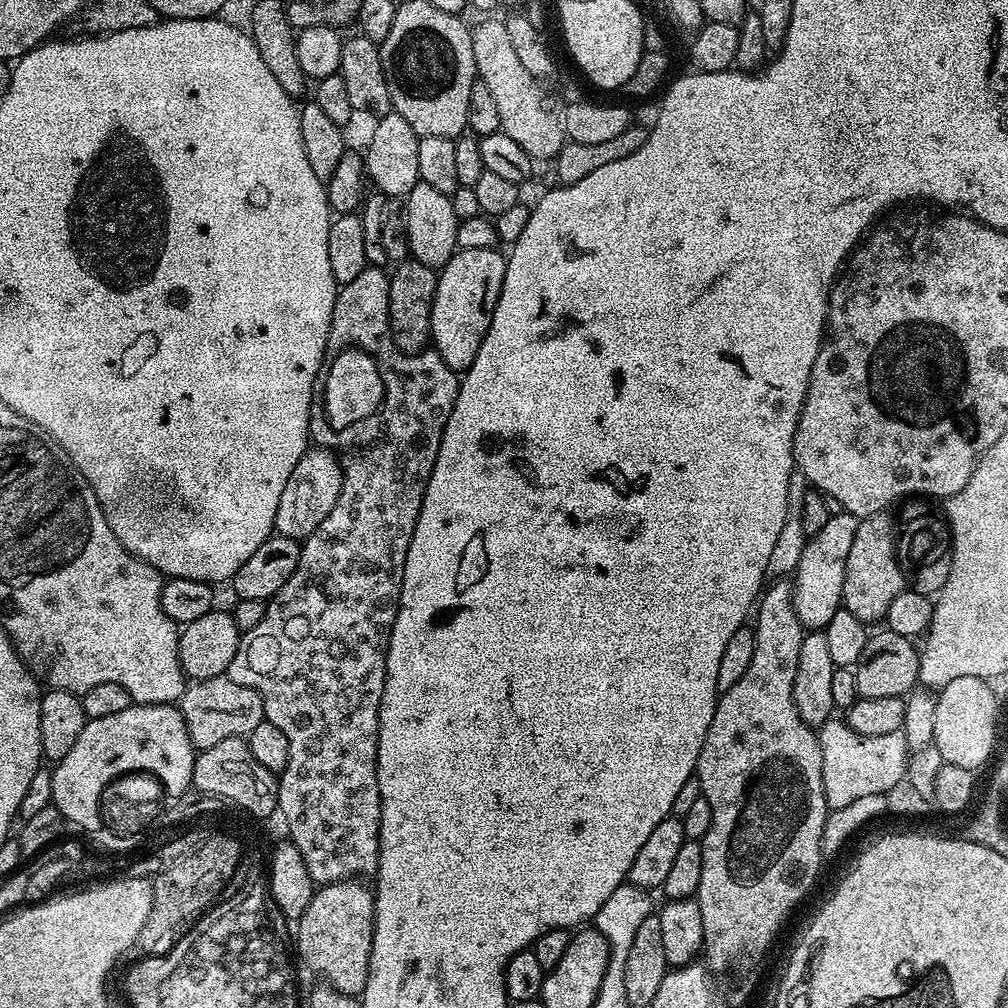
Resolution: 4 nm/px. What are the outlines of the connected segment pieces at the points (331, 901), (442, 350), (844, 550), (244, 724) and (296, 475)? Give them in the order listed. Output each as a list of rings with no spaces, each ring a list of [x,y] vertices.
[[[353,878],[351,880],[339,880],[333,884],[325,884],[323,886],[317,887],[312,894],[312,901],[310,906],[306,906],[306,910],[298,921],[298,927],[300,929],[295,929],[294,932],[294,944],[300,947],[300,956],[317,972],[320,976],[325,976],[327,983],[331,987],[337,988],[342,994],[347,996],[359,997],[363,993],[364,987],[366,986],[366,978],[368,977],[368,971],[370,970],[370,950],[372,949],[372,935],[374,934],[374,918],[376,917],[376,897],[374,895],[373,889],[368,888],[364,885],[364,882],[361,882],[359,879]]]
[[[461,248],[439,269],[432,307],[431,347],[457,374],[467,372],[478,358],[478,346],[490,330],[492,315],[504,281],[505,253],[496,248],[466,250]]]
[[[852,510],[837,513],[837,516],[836,513],[829,515],[826,526],[822,526],[818,534],[807,537],[807,544],[794,571],[792,605],[801,624],[808,630],[824,630],[842,606],[846,554],[850,554],[850,542],[854,542],[854,534],[858,534],[861,517]]]
[[[227,674],[209,680],[197,680],[185,687],[178,707],[186,722],[186,730],[197,750],[203,750],[223,742],[225,738],[247,737],[254,726],[264,720],[264,703],[258,693],[242,682],[234,682]]]
[[[312,446],[298,458],[298,466],[290,473],[290,479],[282,490],[282,499],[278,501],[278,514],[274,514],[275,531],[279,535],[303,542],[312,531],[322,526],[322,518],[334,510],[338,494],[342,488],[342,470],[340,457],[331,447]]]

